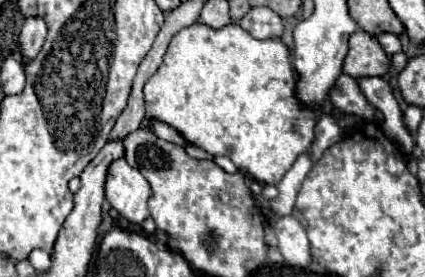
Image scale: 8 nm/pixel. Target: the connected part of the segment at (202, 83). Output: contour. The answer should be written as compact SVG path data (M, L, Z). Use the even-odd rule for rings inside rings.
M195 22L179 30L163 56L157 72L143 86L145 116L175 128L189 144L203 148L213 156L227 156L241 174L255 178L259 184L279 184L295 158L313 142L313 126L317 114L297 110L293 102L293 64L287 46L277 40L257 40L237 24L211 28ZM297 122L297 134L289 130Z

